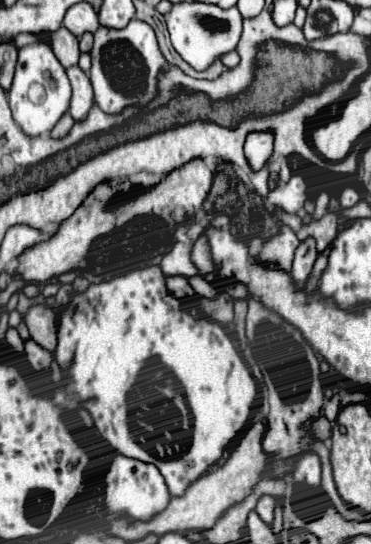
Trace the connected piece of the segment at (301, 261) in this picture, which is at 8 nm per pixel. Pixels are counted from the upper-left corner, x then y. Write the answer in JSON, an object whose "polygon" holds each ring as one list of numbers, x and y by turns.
{"polygon":[[305,239,297,251,295,251,295,259,293,259,293,269,291,269,291,277,297,289,305,287,305,281,313,269,313,263,317,259,317,251,315,251,315,241,313,239]]}

